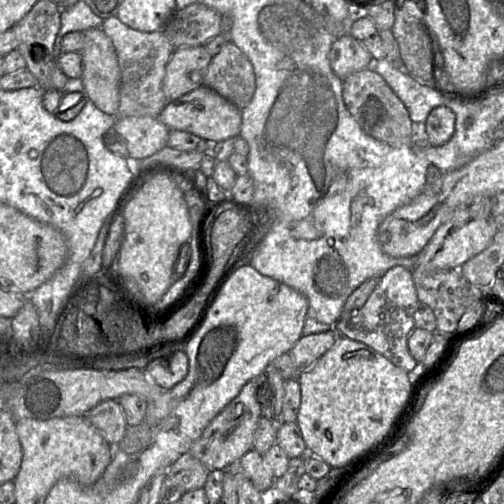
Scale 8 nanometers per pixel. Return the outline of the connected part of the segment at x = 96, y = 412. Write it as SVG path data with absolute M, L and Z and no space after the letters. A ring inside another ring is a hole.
M117 400L102 401L84 416L113 447L116 447L126 434L128 425Z

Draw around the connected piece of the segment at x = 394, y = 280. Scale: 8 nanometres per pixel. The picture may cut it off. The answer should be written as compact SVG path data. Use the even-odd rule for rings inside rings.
M397 265L381 277L366 303L358 310L341 314L334 328L339 336L368 345L395 366L409 372L418 363L408 349L408 338L415 328L414 313L418 304L412 269Z

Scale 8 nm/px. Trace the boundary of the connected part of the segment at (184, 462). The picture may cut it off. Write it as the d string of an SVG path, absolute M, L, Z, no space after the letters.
M186 452L168 468L163 485L180 486L185 492L203 488L209 472L190 452Z

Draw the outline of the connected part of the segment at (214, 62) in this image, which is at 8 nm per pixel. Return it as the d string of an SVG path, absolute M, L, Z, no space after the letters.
M231 41L213 56L203 79L203 86L243 109L251 101L255 88L255 73L248 57Z

